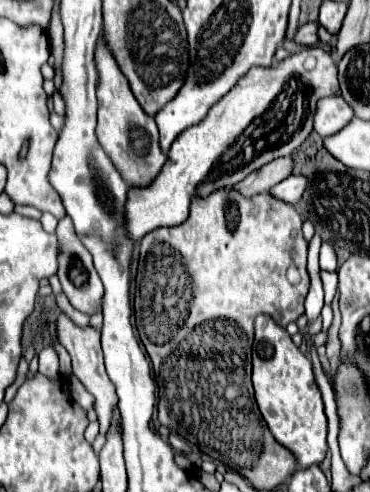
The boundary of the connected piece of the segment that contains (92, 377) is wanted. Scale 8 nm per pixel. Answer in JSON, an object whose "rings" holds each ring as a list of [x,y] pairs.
{"rings":[[[60,314],[58,318],[58,340],[60,344],[68,350],[68,354],[72,356],[72,370],[74,376],[86,386],[86,390],[94,396],[94,410],[98,414],[98,424],[100,430],[110,430],[110,420],[112,420],[112,412],[114,408],[118,408],[118,396],[114,392],[114,384],[110,382],[106,370],[104,370],[104,358],[102,358],[102,348],[100,348],[100,332],[96,332],[94,328],[78,328],[66,314]]]}

